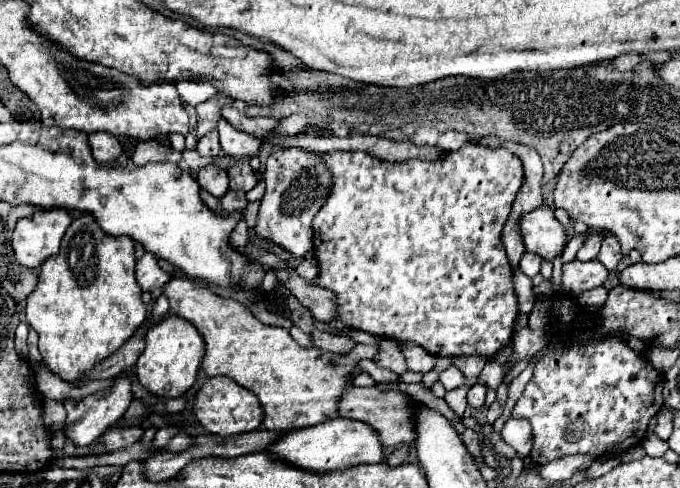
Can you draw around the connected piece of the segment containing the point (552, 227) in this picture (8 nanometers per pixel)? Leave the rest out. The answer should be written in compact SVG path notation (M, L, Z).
M548 205L524 213L518 221L518 231L526 251L544 259L554 259L566 245L564 227L556 221L554 211Z

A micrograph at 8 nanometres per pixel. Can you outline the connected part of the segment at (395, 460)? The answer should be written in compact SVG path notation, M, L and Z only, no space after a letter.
M402 445L400 449L396 449L396 451L386 459L386 463L388 463L388 465L400 465L400 463L404 463L404 461L410 457L410 449L412 449L412 445Z

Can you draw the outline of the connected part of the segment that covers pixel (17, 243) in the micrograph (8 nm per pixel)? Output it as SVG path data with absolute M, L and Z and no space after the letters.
M66 209L38 211L32 217L18 219L12 235L16 263L22 267L40 267L46 257L58 253L60 241L72 217Z

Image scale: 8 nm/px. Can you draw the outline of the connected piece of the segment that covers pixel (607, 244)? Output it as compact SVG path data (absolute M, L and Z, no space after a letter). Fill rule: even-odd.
M600 231L602 235L602 249L600 249L597 259L606 267L606 269L616 269L622 253L620 253L620 245L618 239L608 233L608 231Z

